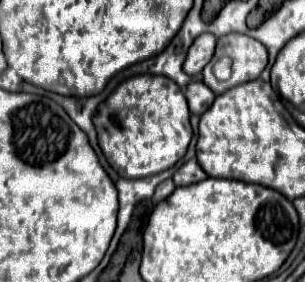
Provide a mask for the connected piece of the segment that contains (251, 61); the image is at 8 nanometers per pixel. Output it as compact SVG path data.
M229 33L225 37L219 37L215 57L223 57L223 55L233 59L233 75L229 81L215 79L213 63L209 63L203 69L203 79L215 91L215 95L221 95L235 85L259 79L261 71L269 63L269 55L267 55L265 45L261 45L257 39L241 35L241 33Z

